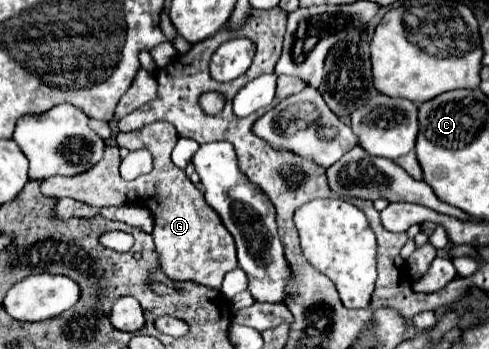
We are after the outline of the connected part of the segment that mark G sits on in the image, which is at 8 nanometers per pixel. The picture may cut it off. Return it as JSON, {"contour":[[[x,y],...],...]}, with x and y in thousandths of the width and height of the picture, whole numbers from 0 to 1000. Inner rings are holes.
{"contour":[[[313,350],[280,378],[239,378],[239,418],[252,418],[268,436],[288,424],[309,436],[313,487],[305,499],[284,504],[272,521],[256,521],[243,499],[243,424],[219,418],[207,470],[194,470],[182,481],[182,493],[166,493],[166,504],[96,510],[84,521],[84,550],[108,567],[141,562],[186,590],[243,590],[256,579],[276,579],[305,596],[317,630],[313,688],[333,779],[350,802],[395,802],[448,831],[456,791],[485,768],[481,693],[456,636],[444,625],[444,607],[423,590],[415,550],[407,550],[382,499],[350,464],[350,430],[362,413],[362,395],[366,390],[358,367],[342,350]]]}

